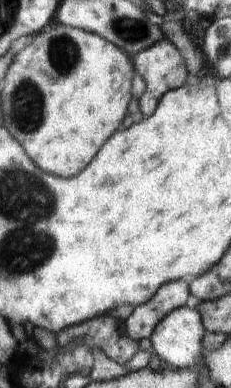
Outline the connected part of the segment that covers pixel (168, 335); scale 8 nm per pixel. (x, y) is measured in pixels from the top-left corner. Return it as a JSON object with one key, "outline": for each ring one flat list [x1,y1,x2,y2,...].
{"outline":[[191,304,171,311,154,327,149,338,154,352,174,369,198,369,202,365,204,333,200,314]]}

